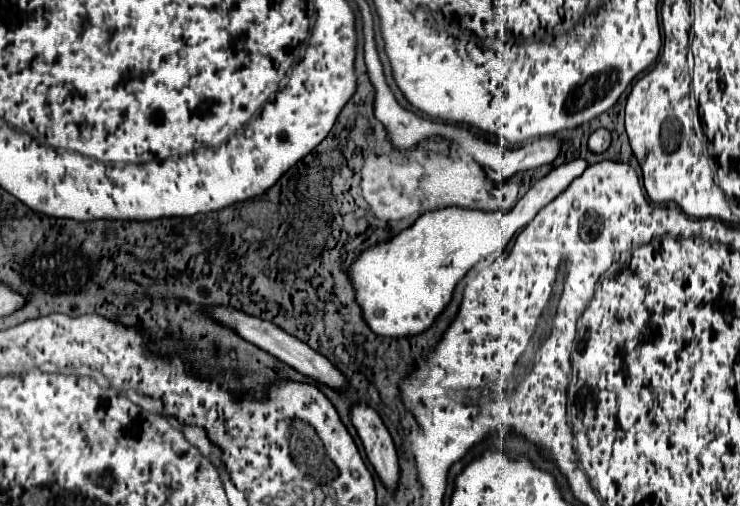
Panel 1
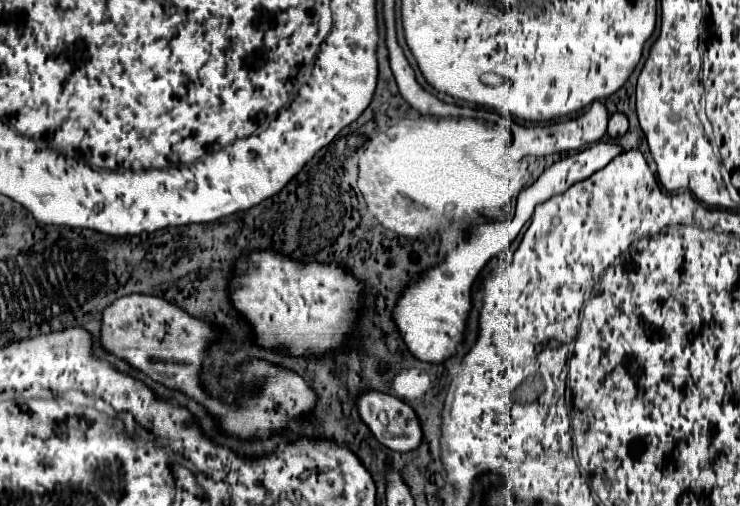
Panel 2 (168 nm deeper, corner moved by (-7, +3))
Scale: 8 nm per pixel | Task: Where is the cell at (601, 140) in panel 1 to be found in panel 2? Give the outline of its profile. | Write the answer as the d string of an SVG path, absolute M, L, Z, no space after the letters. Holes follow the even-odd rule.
M620 112L612 114L610 122L608 122L608 134L610 134L610 138L618 140L620 136L626 134L626 130L628 130L628 118L626 118L626 114L620 114Z

